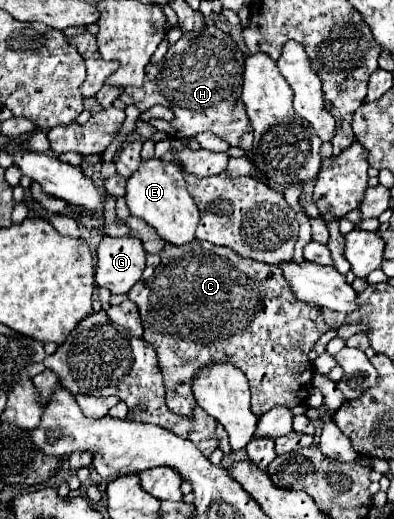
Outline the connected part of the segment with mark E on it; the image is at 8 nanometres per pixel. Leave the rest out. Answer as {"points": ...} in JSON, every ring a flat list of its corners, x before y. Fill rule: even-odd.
{"points":[[160,158,146,160,138,168,136,174,128,178,126,184,126,204,132,216,146,220,152,228,156,228,158,236,164,242,174,246,182,246,194,240,194,232,200,220,200,212,186,190,186,180,182,176,182,166,174,162,162,162]]}

